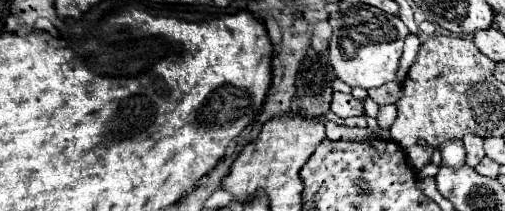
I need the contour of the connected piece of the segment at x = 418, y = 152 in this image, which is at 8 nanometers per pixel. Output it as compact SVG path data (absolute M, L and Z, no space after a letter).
M411 145L411 147L407 147L407 149L403 149L403 151L407 151L407 163L411 163L411 167L413 167L413 171L421 171L427 163L431 163L431 153L433 153L433 147L429 147L429 145Z

